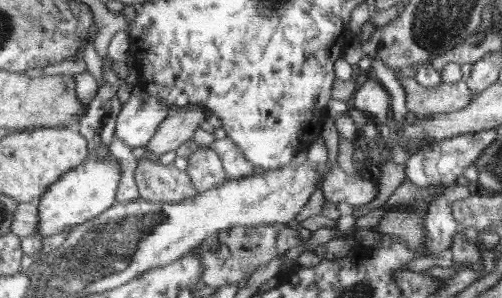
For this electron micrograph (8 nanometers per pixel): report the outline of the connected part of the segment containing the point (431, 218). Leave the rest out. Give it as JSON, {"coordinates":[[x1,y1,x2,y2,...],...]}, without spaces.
{"coordinates":[[436,195,424,214,424,226,427,229,427,247,430,256,435,257,450,248,452,235,456,233,456,221,450,209,451,201,442,195]]}

